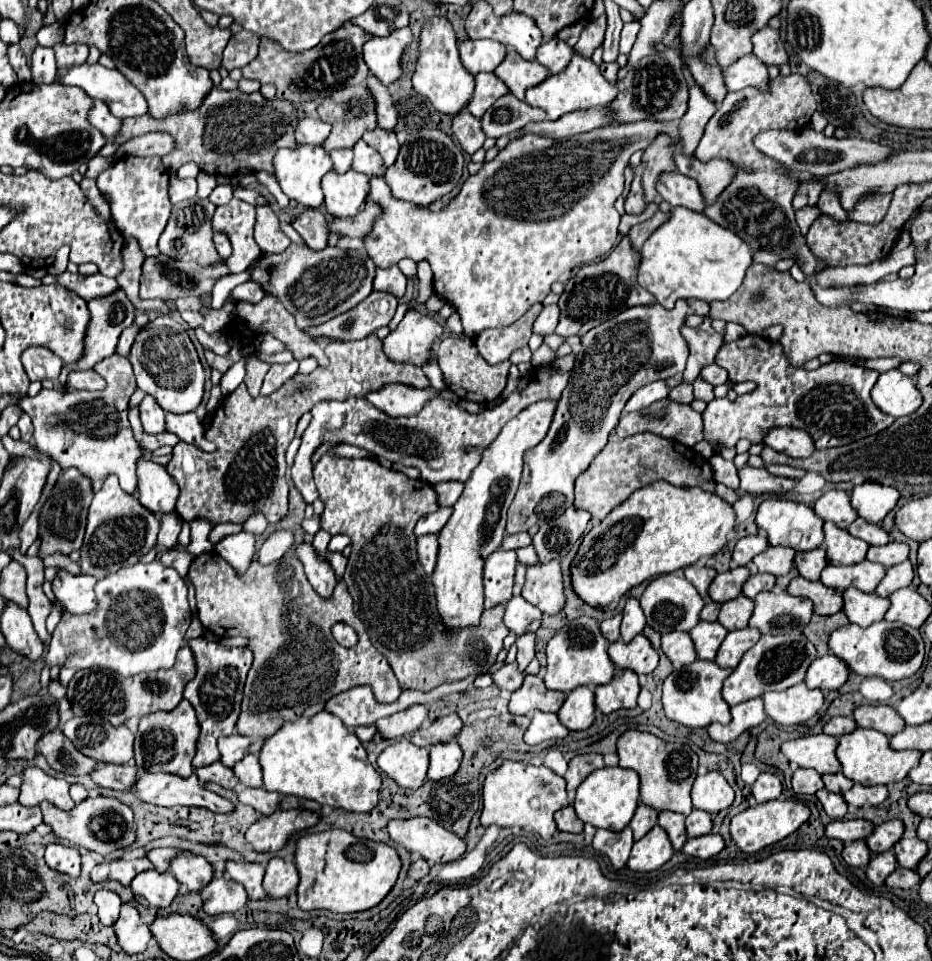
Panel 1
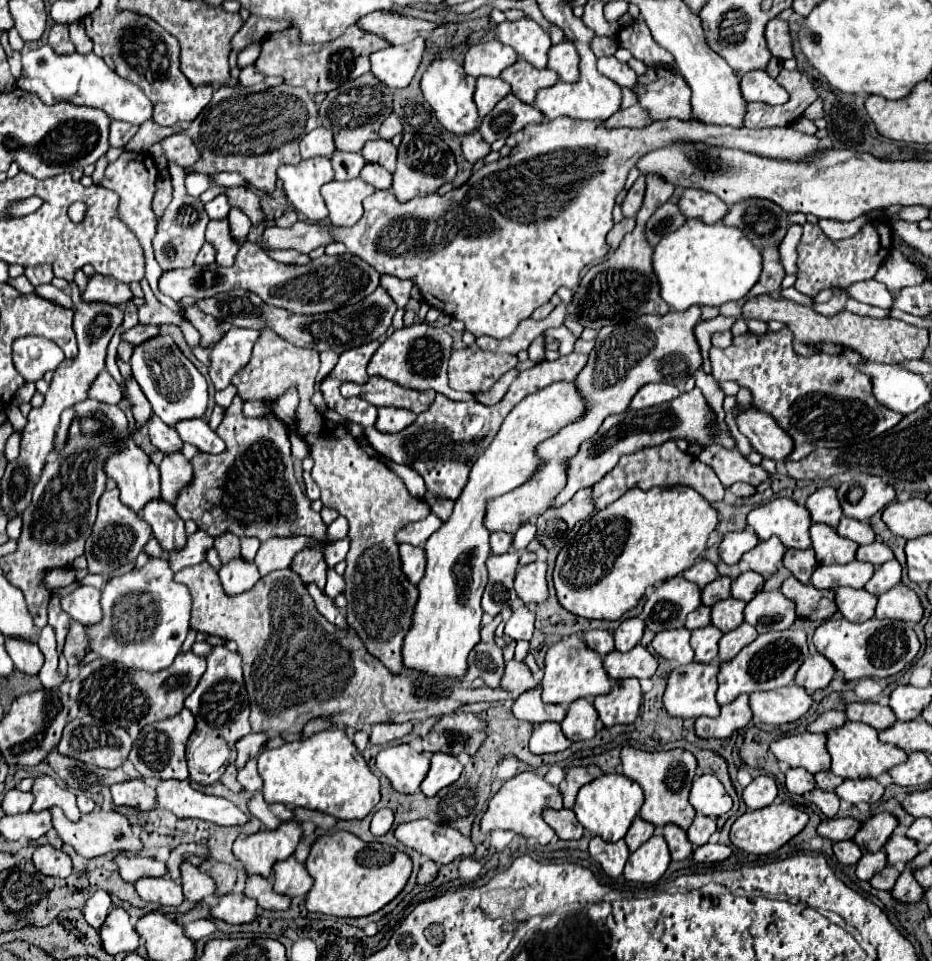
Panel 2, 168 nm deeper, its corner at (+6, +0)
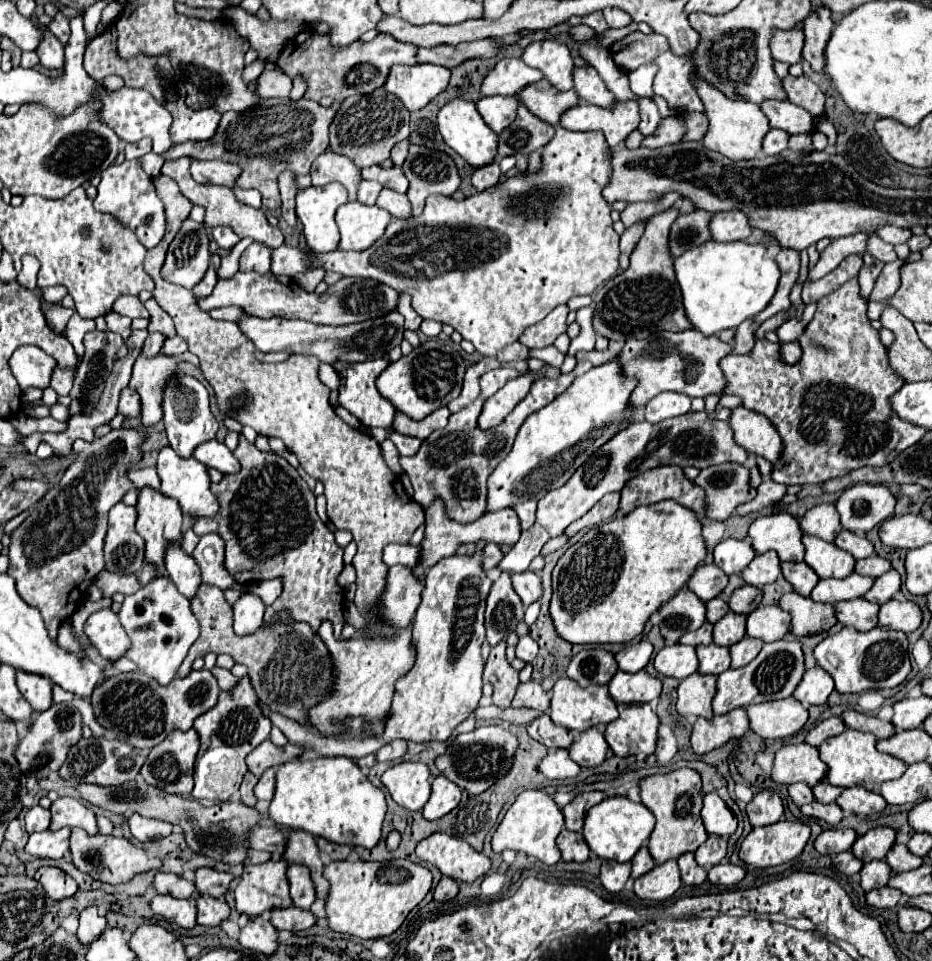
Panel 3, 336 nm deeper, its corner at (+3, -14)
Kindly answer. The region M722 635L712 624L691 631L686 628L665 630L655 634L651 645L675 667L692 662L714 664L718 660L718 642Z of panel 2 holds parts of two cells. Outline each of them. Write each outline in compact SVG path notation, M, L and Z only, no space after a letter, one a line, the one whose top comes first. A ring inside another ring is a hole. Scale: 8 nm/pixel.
M709 624L706 627L700 627L690 632L690 645L694 651L694 662L717 663L718 642L720 637L724 635L722 631Z
M686 628L665 630L655 634L653 649L675 667L694 662L694 651L690 645L691 632Z

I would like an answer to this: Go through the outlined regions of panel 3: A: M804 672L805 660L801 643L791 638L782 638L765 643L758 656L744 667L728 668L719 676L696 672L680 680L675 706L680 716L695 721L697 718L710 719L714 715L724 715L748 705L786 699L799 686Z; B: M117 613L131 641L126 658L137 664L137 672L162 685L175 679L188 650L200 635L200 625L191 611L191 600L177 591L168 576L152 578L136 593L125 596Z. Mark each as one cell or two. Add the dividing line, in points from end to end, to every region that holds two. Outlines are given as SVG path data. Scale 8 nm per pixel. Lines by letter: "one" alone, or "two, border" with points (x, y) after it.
A: two, border (717, 676), (715, 692), (711, 702), (712, 711), (715, 714)
B: one

